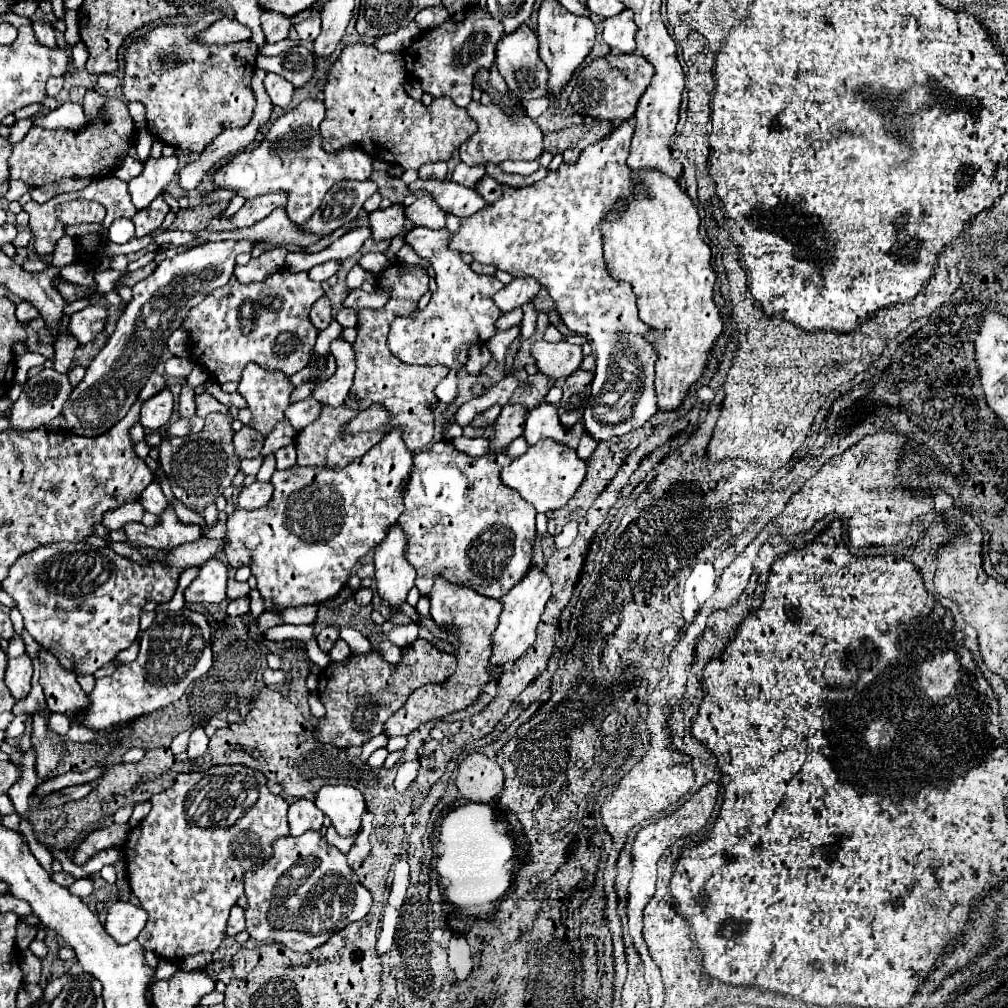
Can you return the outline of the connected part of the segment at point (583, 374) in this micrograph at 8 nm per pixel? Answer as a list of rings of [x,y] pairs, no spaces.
[[[580,370],[580,372],[576,372],[576,376],[562,382],[564,396],[562,396],[562,402],[558,404],[558,416],[566,428],[574,426],[582,418],[584,408],[590,398],[592,378],[594,378],[592,372]]]

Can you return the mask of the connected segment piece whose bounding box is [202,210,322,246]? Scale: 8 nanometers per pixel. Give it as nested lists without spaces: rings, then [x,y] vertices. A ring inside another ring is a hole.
[[[274,210],[266,220],[258,222],[256,226],[244,228],[244,230],[232,230],[232,232],[202,232],[204,240],[226,240],[226,238],[250,238],[250,240],[266,240],[270,246],[310,246],[319,242],[322,238],[309,232],[300,230],[286,214],[286,210]]]

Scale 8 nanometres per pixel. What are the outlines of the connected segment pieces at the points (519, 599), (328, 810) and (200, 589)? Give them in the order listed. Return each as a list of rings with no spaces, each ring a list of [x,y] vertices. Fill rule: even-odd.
[[[532,566],[526,576],[506,594],[502,596],[502,616],[500,616],[500,624],[492,636],[492,644],[494,644],[494,652],[492,652],[492,664],[500,664],[500,666],[508,666],[514,660],[518,660],[526,648],[530,648],[530,644],[534,644],[536,640],[536,628],[540,622],[540,616],[544,612],[546,602],[550,600],[550,578],[544,570],[540,570],[538,566]]]
[[[326,786],[316,794],[316,806],[330,820],[340,836],[352,836],[360,830],[366,802],[360,790],[352,786]]]
[[[210,558],[200,568],[198,578],[184,590],[184,600],[200,604],[220,604],[226,598],[226,580],[228,568],[218,558]]]

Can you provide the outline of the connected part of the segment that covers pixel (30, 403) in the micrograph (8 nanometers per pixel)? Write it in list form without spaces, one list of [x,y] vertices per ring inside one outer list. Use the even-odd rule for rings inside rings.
[[[44,368],[32,376],[14,402],[10,412],[12,428],[16,430],[34,430],[46,426],[50,420],[62,414],[62,408],[72,392],[72,384],[66,374],[58,374],[52,368]]]

